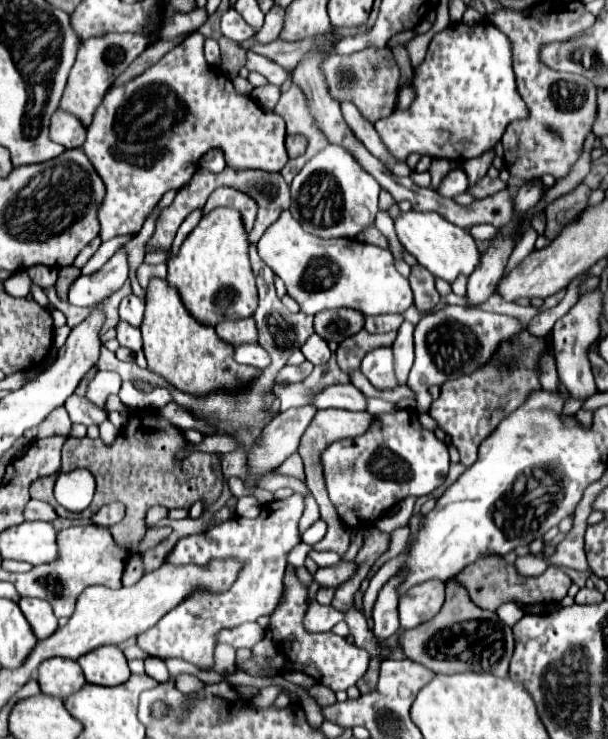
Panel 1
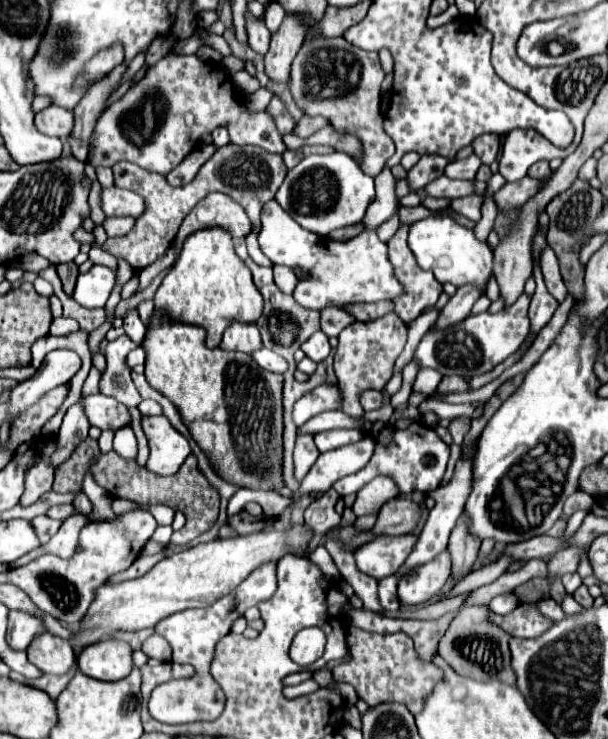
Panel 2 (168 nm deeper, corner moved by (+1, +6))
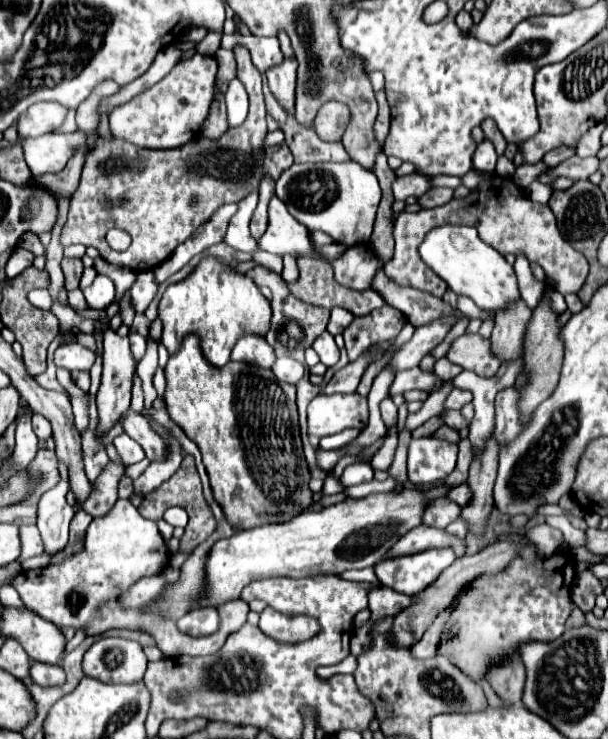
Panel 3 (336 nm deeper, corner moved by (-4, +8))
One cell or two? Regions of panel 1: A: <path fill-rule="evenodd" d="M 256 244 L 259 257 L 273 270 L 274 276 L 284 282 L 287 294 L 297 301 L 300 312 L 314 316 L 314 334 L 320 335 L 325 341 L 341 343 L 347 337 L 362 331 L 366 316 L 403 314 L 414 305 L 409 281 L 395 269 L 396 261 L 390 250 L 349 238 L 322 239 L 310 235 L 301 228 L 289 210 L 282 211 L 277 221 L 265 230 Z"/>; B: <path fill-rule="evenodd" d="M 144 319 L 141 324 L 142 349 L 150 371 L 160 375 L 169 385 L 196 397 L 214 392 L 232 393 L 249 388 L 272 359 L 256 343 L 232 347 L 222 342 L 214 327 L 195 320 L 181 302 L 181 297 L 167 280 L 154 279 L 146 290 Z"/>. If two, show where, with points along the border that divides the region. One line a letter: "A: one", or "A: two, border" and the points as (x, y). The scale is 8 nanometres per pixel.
A: two, border (314, 316), (320, 310), (344, 307), (358, 310), (365, 316)
B: two, border (234, 348), (233, 357), (239, 363), (252, 365), (261, 370)

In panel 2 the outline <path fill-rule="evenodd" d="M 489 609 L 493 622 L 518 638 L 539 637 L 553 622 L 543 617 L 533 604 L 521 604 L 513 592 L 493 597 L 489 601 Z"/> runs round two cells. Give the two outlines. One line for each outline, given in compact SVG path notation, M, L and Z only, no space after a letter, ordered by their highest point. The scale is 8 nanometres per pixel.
M506 592L504 594L497 595L489 601L489 609L491 613L497 613L500 616L512 613L518 605L520 605L520 600L516 597L513 592Z
M520 604L512 613L503 616L491 613L491 618L504 631L518 638L539 637L553 622L543 617L533 604Z

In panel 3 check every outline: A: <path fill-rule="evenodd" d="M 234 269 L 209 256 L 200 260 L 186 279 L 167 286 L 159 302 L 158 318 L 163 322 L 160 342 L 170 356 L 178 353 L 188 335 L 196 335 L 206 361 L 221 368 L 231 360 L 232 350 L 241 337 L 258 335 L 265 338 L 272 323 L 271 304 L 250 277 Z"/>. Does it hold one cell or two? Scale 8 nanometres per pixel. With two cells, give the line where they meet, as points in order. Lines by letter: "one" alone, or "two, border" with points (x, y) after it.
A: one

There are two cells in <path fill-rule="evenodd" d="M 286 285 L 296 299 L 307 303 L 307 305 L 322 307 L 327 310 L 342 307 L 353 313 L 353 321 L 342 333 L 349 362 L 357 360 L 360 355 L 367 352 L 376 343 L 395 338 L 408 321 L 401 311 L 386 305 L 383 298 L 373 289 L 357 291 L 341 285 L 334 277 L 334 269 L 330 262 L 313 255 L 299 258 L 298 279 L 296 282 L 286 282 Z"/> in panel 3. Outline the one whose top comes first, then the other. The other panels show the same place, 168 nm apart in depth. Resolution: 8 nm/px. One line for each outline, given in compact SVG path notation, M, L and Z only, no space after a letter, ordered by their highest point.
M313 255L299 258L298 279L296 279L296 282L286 282L286 285L296 299L307 303L307 305L322 307L327 310L342 307L357 317L368 315L374 309L386 304L383 298L373 289L357 291L341 285L334 277L334 269L330 262Z
M386 304L368 315L354 316L342 333L349 362L357 360L376 343L395 338L407 321L401 311Z

